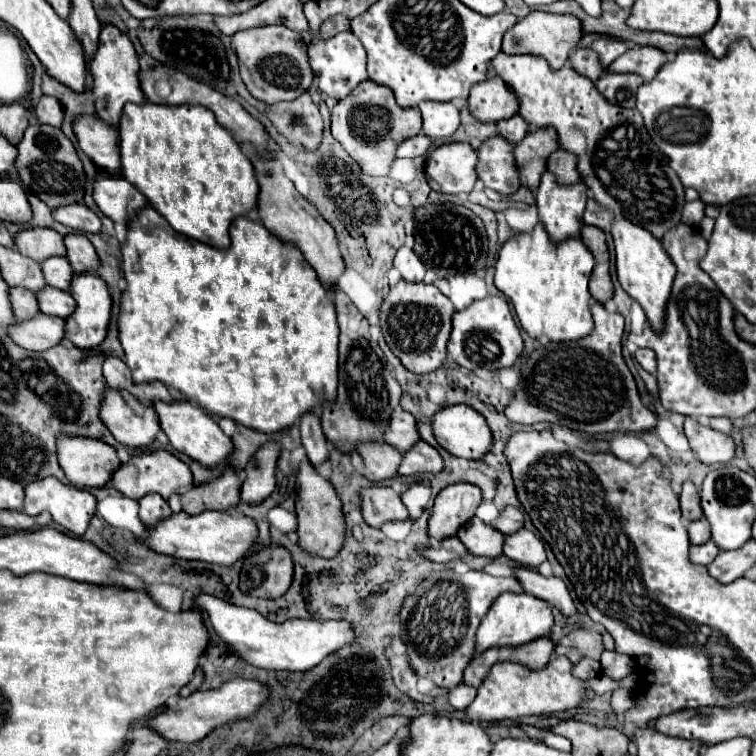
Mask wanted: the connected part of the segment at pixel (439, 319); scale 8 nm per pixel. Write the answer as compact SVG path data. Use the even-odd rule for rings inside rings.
M399 281L383 301L379 323L389 349L409 371L431 373L445 361L453 313L453 303L435 285Z

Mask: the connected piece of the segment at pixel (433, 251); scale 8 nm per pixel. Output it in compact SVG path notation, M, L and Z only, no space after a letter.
M437 203L425 205L415 213L415 253L421 257L427 269L433 269L439 277L477 273L487 261L487 233L481 219L463 205Z

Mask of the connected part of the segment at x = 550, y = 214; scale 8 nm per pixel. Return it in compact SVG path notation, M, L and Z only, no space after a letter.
M551 171L541 175L535 203L539 209L539 219L553 241L579 237L587 189L589 187L583 181L575 185L561 185L555 181Z

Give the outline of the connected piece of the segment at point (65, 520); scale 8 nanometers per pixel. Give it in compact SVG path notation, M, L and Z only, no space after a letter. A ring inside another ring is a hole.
M45 477L45 479L37 479L33 483L29 483L25 487L25 505L23 505L23 513L27 515L39 515L41 511L51 513L53 521L59 523L61 527L65 527L67 531L71 531L73 535L81 537L89 525L89 519L95 515L95 497L85 491L85 489L77 489L71 485L63 485L59 479L55 477Z

